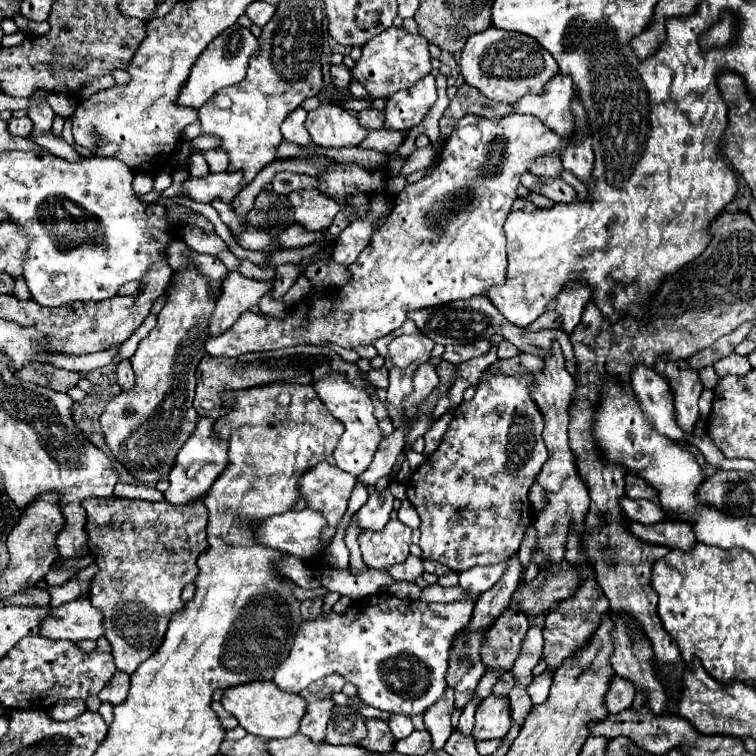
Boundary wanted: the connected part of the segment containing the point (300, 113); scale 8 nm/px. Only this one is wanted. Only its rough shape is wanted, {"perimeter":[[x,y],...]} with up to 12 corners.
{"perimeter":[[300,106],[282,122],[282,136],[322,154],[304,128],[306,110]]}

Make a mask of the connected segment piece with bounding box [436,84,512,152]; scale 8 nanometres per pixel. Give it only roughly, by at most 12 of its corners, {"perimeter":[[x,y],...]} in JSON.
{"perimeter":[[462,84],[440,118],[440,144],[466,114],[512,114],[510,104],[488,100]]}

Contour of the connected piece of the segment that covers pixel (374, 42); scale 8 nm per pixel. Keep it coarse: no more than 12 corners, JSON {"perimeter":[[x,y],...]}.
{"perimeter":[[388,28],[362,46],[352,76],[390,98],[430,74],[428,42]]}

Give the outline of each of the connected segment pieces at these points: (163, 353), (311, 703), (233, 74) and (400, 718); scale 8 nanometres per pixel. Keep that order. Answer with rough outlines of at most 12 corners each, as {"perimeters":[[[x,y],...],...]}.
{"perimeters":[[[192,266],[138,344],[136,384],[100,426],[142,484],[196,428],[196,366],[214,310]],[[338,674],[316,680],[300,696],[308,712],[300,732],[324,742],[334,708],[330,696],[340,692]],[[240,24],[208,44],[178,104],[198,110],[240,82],[258,38]],[[393,714],[388,718],[396,740],[410,736],[412,720]]]}

